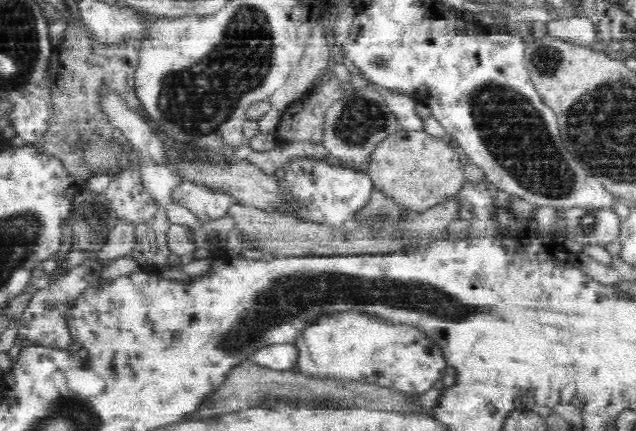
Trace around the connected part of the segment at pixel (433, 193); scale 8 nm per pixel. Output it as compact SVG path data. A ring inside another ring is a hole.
M397 129L387 135L371 151L367 164L367 172L372 177L375 190L393 199L405 211L419 213L427 207L441 204L441 201L459 193L466 186L461 153L457 147L423 130Z

